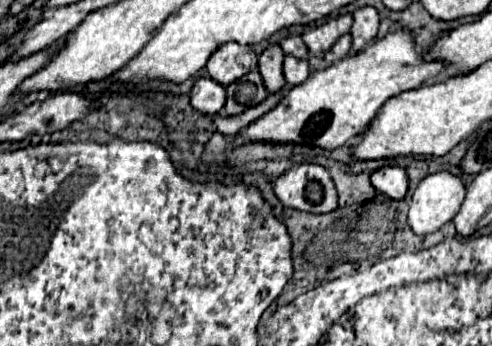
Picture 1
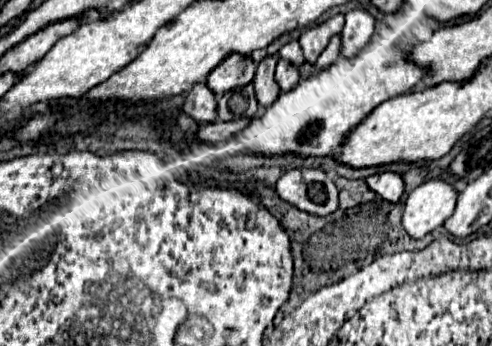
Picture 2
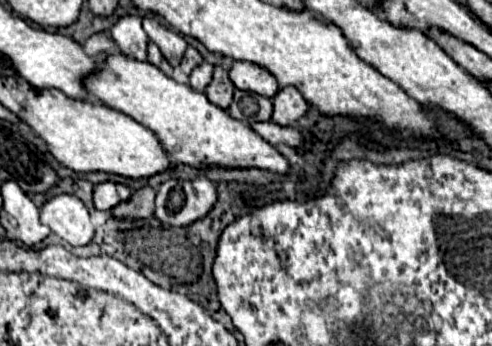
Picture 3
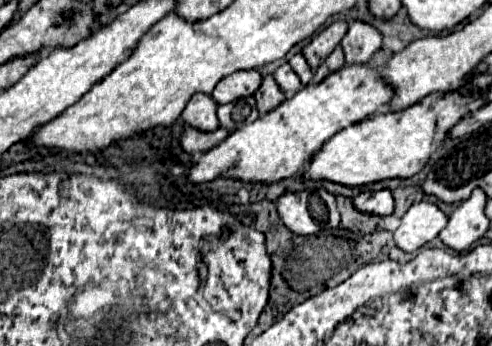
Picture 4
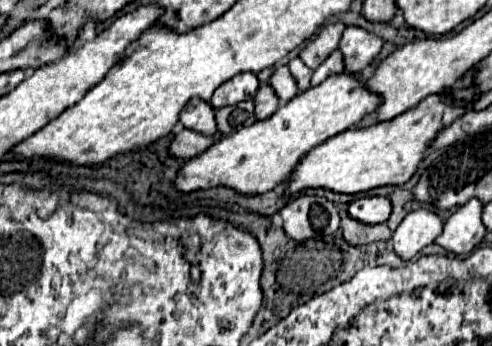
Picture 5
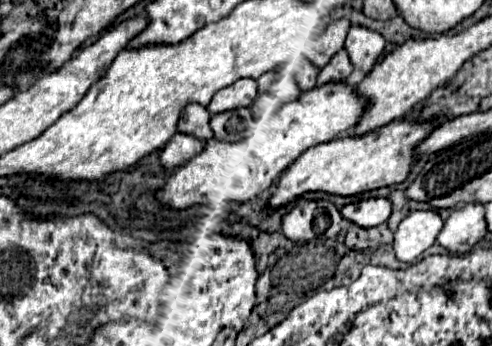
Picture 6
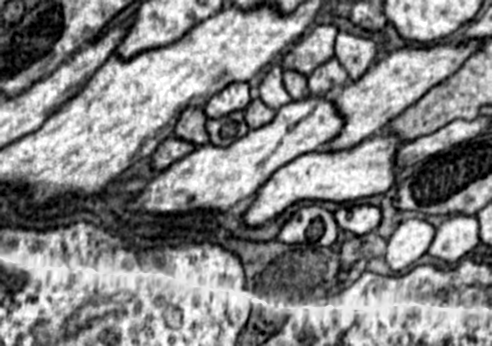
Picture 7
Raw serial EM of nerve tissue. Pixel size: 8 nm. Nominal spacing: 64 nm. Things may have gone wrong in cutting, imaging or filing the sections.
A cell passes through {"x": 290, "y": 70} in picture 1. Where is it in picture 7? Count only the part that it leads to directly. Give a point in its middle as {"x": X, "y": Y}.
{"x": 273, "y": 91}

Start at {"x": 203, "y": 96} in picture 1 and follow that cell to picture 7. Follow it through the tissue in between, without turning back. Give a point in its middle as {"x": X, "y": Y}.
{"x": 192, "y": 127}

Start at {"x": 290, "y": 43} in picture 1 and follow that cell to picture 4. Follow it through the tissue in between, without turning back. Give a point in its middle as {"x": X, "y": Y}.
{"x": 299, "y": 64}

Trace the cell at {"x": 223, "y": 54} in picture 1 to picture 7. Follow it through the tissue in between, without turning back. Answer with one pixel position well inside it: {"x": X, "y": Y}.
{"x": 234, "y": 97}

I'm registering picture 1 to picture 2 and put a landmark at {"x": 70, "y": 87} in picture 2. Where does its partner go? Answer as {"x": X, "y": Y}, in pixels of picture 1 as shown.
{"x": 73, "y": 83}

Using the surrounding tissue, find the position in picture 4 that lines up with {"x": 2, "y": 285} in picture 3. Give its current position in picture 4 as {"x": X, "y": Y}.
{"x": 489, "y": 285}

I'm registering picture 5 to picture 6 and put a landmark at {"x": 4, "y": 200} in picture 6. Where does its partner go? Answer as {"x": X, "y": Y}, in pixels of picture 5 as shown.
{"x": 7, "y": 197}

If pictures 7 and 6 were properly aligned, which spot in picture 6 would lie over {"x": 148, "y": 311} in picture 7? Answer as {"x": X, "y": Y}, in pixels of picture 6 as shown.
{"x": 144, "y": 313}

